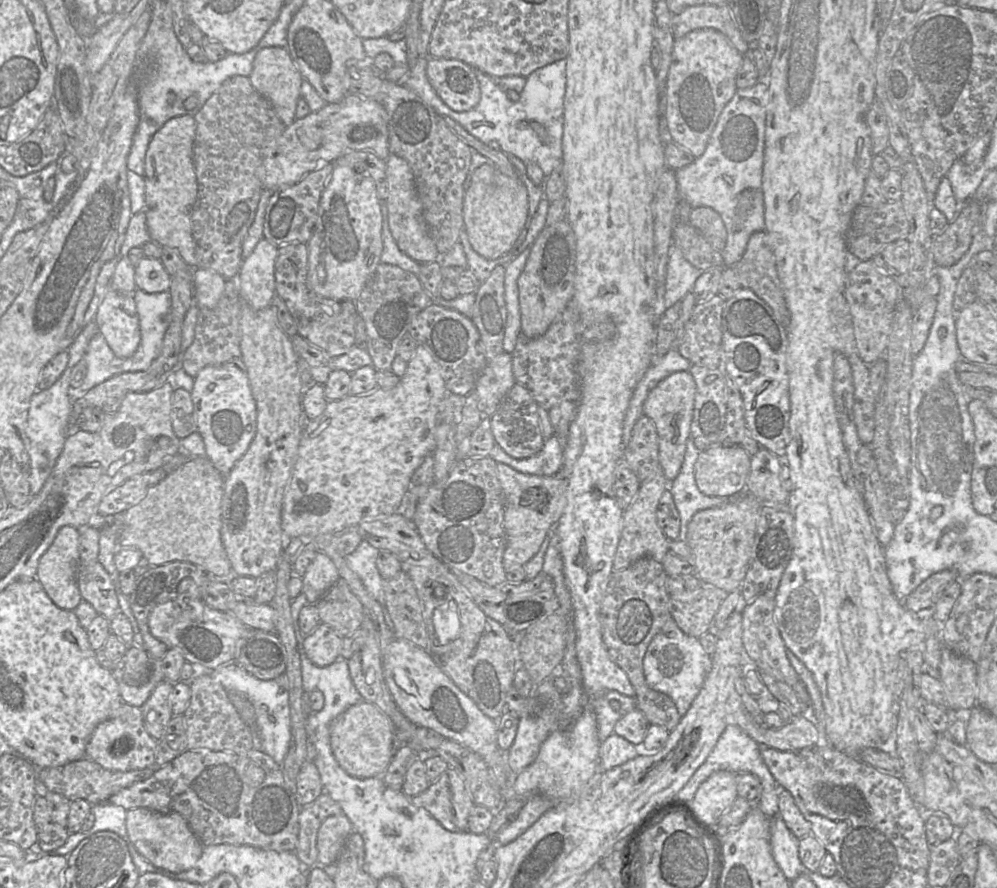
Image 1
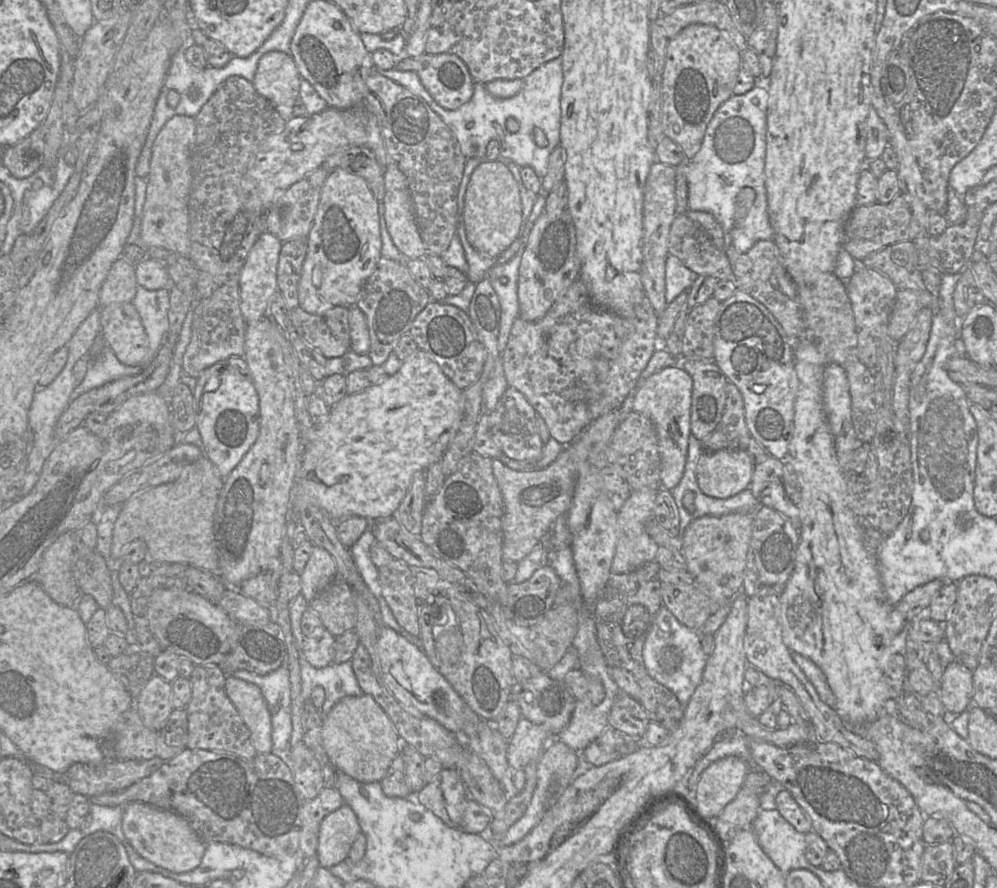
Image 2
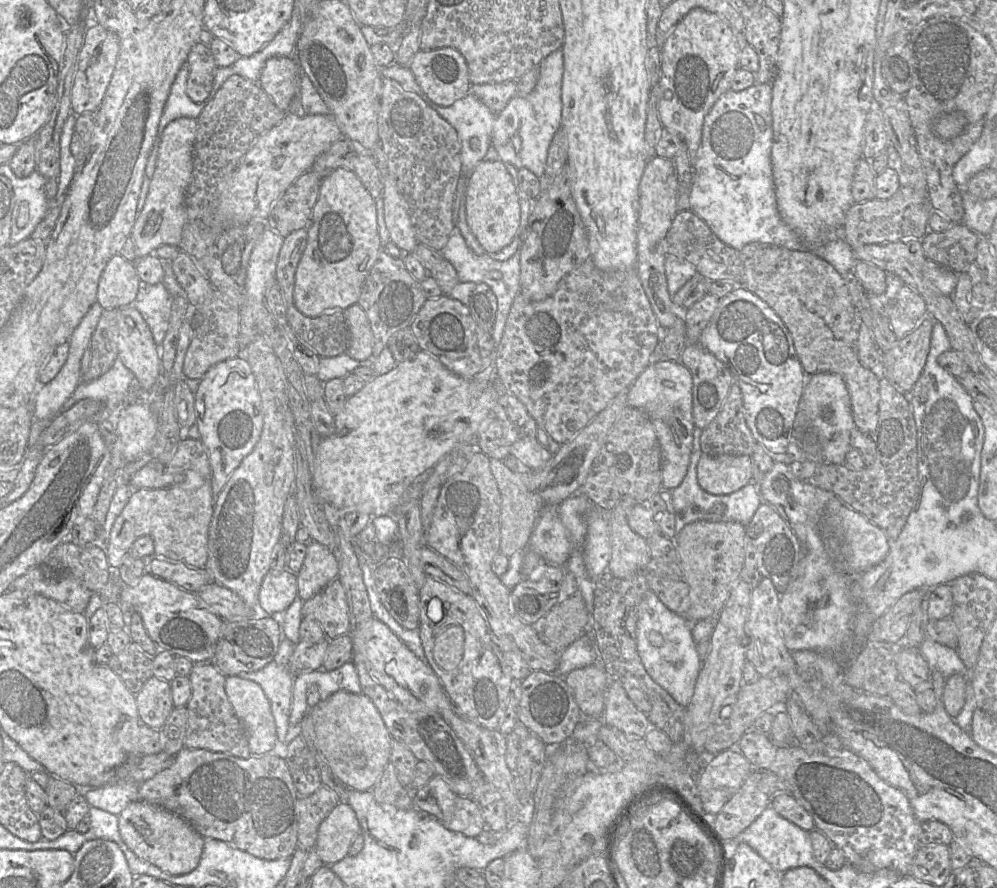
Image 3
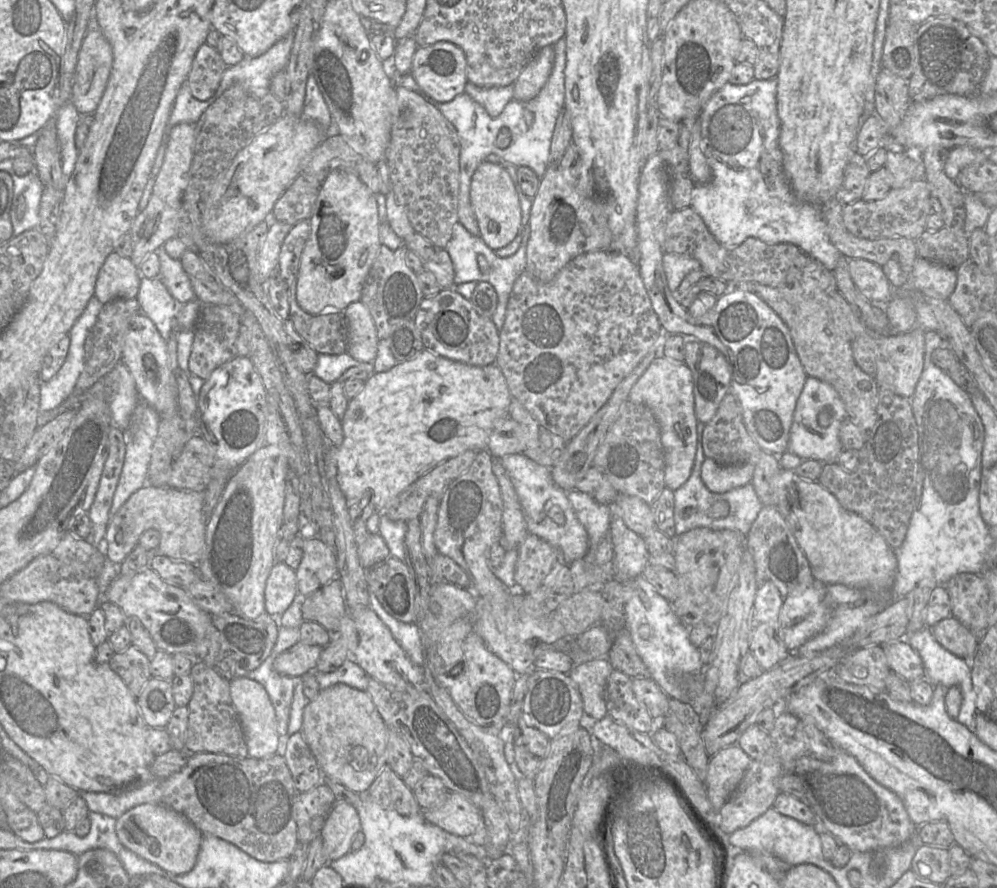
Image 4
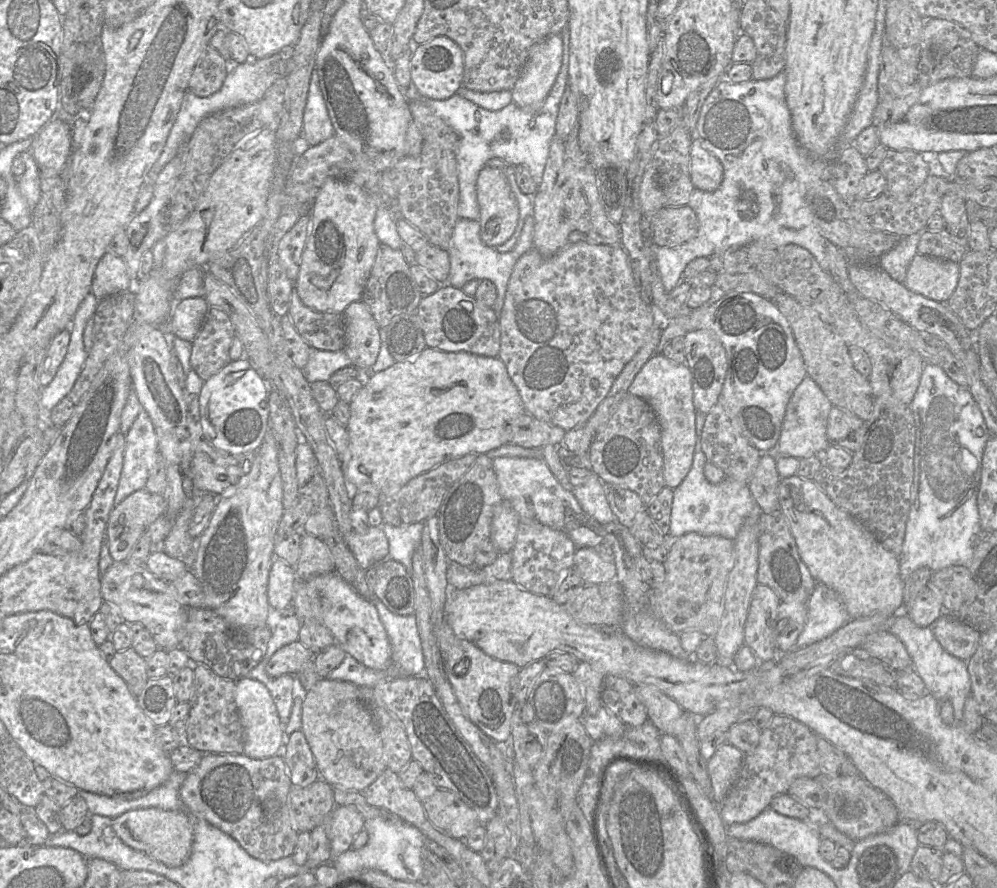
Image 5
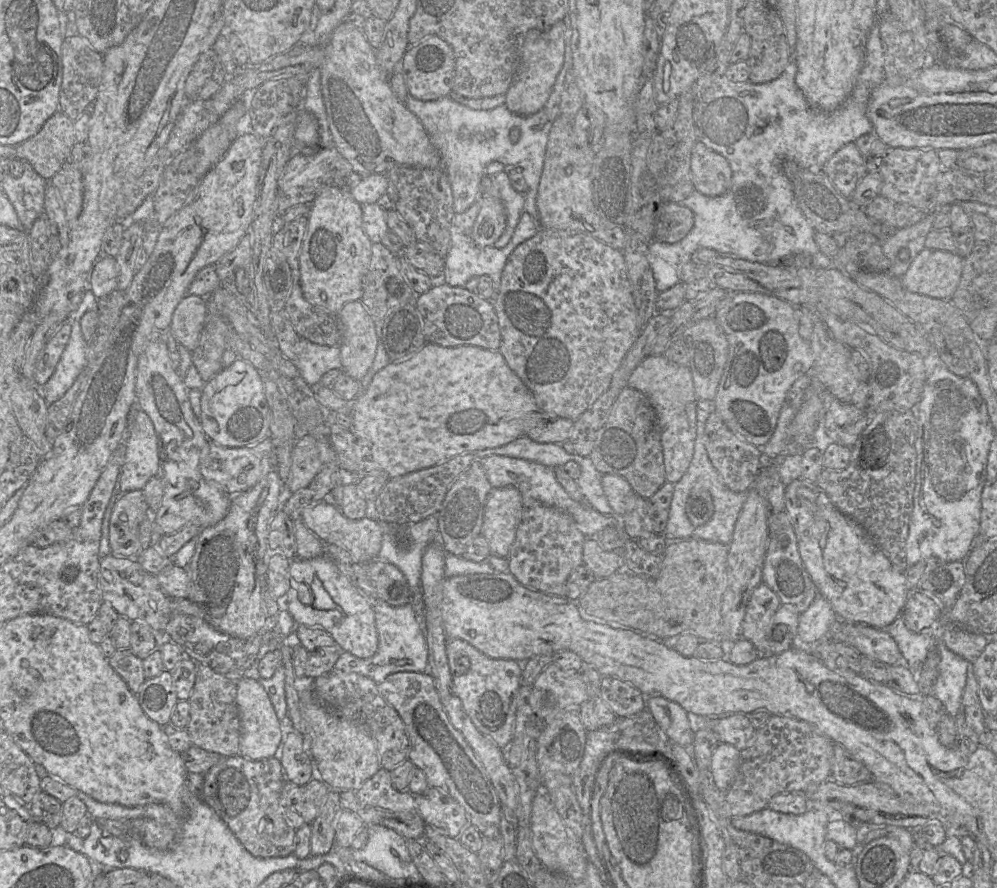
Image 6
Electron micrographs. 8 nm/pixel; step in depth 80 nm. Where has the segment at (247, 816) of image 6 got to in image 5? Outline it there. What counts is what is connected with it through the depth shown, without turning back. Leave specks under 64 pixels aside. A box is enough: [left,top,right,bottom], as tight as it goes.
[180,753,298,861]

